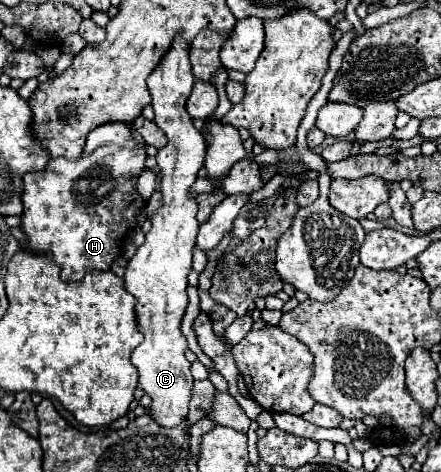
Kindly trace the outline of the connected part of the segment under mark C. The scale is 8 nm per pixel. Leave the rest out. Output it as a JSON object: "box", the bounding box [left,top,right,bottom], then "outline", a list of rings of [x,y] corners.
{"box":[124,39,206,427],"outline":[[[176,39],[174,47],[164,55],[162,63],[148,79],[152,107],[156,113],[154,123],[168,137],[166,147],[162,147],[156,155],[160,167],[162,205],[150,215],[152,229],[146,233],[144,245],[138,247],[136,255],[128,261],[124,275],[126,291],[138,299],[136,317],[138,329],[144,335],[144,341],[132,351],[132,365],[138,369],[140,387],[152,397],[148,415],[162,427],[178,427],[186,419],[194,385],[190,363],[184,357],[188,343],[182,335],[182,317],[188,305],[186,277],[192,271],[192,249],[198,233],[198,201],[190,193],[190,187],[198,179],[198,171],[204,165],[206,141],[204,135],[192,125],[186,111],[186,99],[190,97],[194,85],[188,53],[190,49],[186,41]]]}

